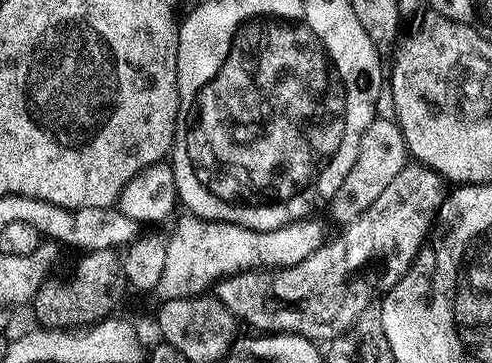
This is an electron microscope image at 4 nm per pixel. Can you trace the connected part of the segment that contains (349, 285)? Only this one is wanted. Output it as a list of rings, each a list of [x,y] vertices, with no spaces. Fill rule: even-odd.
[[[418,163],[408,164],[377,197],[373,207],[369,207],[356,221],[348,221],[342,226],[340,237],[332,236],[309,259],[301,259],[296,265],[264,267],[250,273],[235,273],[215,282],[214,296],[244,326],[252,325],[255,331],[282,331],[308,337],[316,343],[330,343],[341,336],[346,329],[352,329],[355,321],[367,309],[372,308],[395,284],[411,270],[419,250],[424,248],[427,232],[437,221],[439,208],[444,203],[445,182],[431,169]]]

